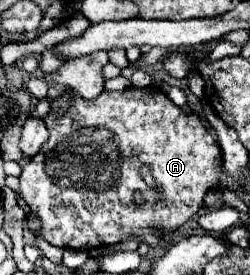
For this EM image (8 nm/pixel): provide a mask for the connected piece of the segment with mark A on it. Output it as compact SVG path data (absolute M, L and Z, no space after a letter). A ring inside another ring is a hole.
M149 85L145 89L137 89L137 87L127 87L123 91L109 91L109 93L101 93L97 99L83 99L83 97L77 97L71 111L67 115L55 115L53 111L49 113L49 117L45 119L45 125L49 129L49 139L47 143L41 147L41 151L23 167L23 173L19 177L21 181L21 197L25 199L25 203L29 205L31 213L39 217L41 221L41 229L39 229L39 237L43 237L47 243L55 245L55 247L61 247L61 249L79 249L79 251L91 251L93 247L103 247L103 245L115 245L119 241L125 241L129 237L135 237L139 235L141 237L141 243L147 243L149 247L157 247L161 245L163 241L169 240L171 233L183 225L187 219L191 219L199 209L201 209L201 203L203 203L203 195L205 191L209 191L211 187L217 187L221 185L221 165L223 165L223 159L221 159L221 147L219 147L217 141L213 139L213 135L205 129L201 117L191 111L191 113L185 113L181 107L177 107L161 89L157 89L155 85ZM147 163L151 165L153 169L153 177L155 181L159 183L159 191L155 191L153 187L145 185L143 179L139 177L139 167ZM135 191L141 191L145 193L145 205L139 207L135 205L133 201L133 193Z

